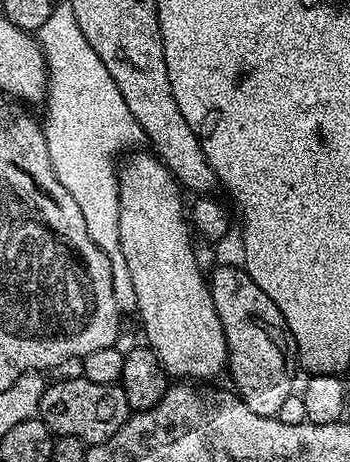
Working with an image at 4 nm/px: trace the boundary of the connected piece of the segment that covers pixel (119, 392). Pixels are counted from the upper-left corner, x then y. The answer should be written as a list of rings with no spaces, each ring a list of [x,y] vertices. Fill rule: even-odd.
[[[83,377],[50,382],[41,395],[39,417],[57,435],[79,437],[86,445],[107,441],[123,426],[131,412],[125,390],[119,385],[95,385]]]

